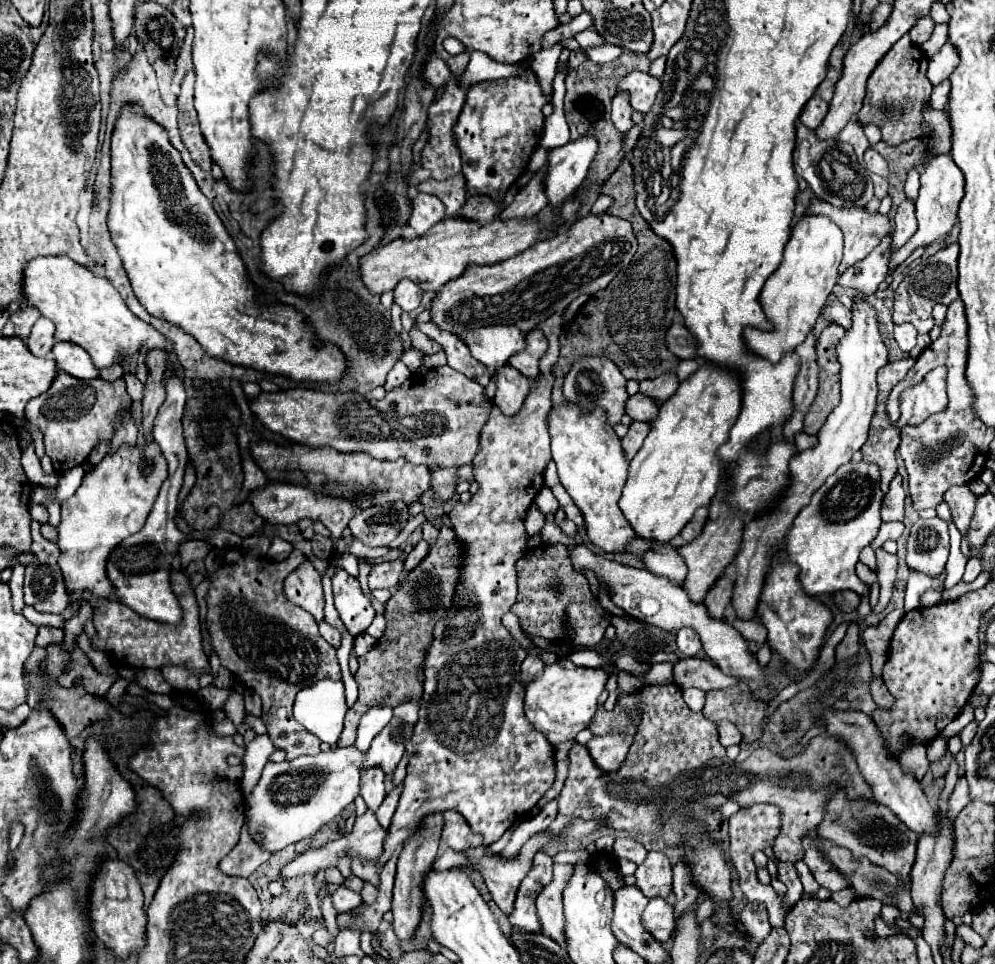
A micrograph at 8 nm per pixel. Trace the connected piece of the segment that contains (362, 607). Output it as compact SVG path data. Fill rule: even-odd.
M338 569L332 575L332 589L334 589L336 611L340 613L340 619L346 625L348 633L352 637L364 633L372 623L376 611L362 593L358 579L348 575L344 569Z

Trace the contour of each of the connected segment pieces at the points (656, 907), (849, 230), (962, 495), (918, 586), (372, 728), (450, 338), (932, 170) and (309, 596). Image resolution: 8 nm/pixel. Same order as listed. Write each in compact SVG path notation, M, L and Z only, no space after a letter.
M652 899L644 911L644 927L660 941L666 943L672 935L676 919L672 919L672 905L666 899Z
M812 199L804 215L826 215L836 225L840 225L844 233L844 259L838 267L844 273L854 263L862 261L884 235L890 233L890 221L886 215L868 213L860 207L832 207L822 199Z
M956 485L944 493L944 501L950 505L952 519L958 531L966 531L970 525L970 517L974 513L974 503L976 503L974 493L966 485Z
M910 571L910 579L908 579L908 587L906 587L906 603L904 603L904 611L912 611L920 607L920 597L928 591L942 591L944 589L944 579L946 579L946 571L942 571L936 579L928 579L928 575L920 575L920 571Z
M372 707L368 715L360 719L358 725L358 737L356 737L356 747L360 751L366 751L370 741L378 735L378 731L392 719L392 707Z
M418 323L416 327L442 347L442 351L446 353L448 365L452 369L464 373L470 379L476 379L484 387L490 383L490 369L484 367L484 363L476 363L476 359L472 359L472 353L468 351L468 345L460 337L456 337L448 331L440 331L432 323Z
M938 155L932 157L928 167L922 171L920 175L920 195L916 199L916 219L918 219L918 231L908 239L908 243L904 247L894 249L890 245L890 263L888 263L888 275L904 261L908 259L914 249L918 247L928 247L934 241L942 239L944 235L950 233L950 229L956 223L956 213L958 213L958 203L964 197L964 175L960 173L960 169L956 167L956 163L952 161L950 155Z
M310 559L284 581L284 595L288 601L296 601L298 607L306 609L320 621L324 617L324 593L322 593L322 575L314 569Z

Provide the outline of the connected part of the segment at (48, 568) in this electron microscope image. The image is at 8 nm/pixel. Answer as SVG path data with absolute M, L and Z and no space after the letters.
M32 519L32 547L36 561L26 567L24 577L24 603L40 613L60 615L68 607L64 579L58 567L60 549L40 533L40 523Z

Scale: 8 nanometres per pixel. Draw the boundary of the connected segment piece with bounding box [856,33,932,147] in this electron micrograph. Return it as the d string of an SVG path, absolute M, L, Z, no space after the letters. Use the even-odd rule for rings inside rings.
M908 33L892 45L892 49L880 59L872 75L866 83L866 97L862 109L856 113L856 121L860 125L876 125L882 131L882 141L890 147L896 147L904 141L910 141L920 135L920 107L930 99L932 85L926 79L926 67L928 57L920 51L920 47L914 47ZM908 117L908 123L904 125L902 119Z

